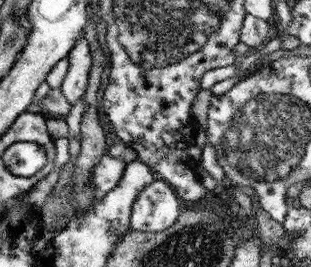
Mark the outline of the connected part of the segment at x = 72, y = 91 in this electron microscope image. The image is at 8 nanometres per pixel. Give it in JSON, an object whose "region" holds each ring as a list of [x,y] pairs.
{"region":[[[81,37],[68,53],[69,67],[63,78],[60,90],[74,104],[84,97],[88,84],[88,75],[92,66],[90,47],[85,37]]]}

